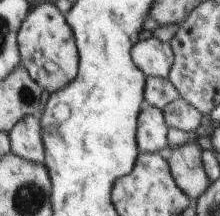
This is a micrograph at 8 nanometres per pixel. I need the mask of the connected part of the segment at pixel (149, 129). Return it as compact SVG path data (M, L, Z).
M150 103L146 104L143 112L140 113L139 121L138 137L141 151L167 151L168 130L163 111L150 105Z

